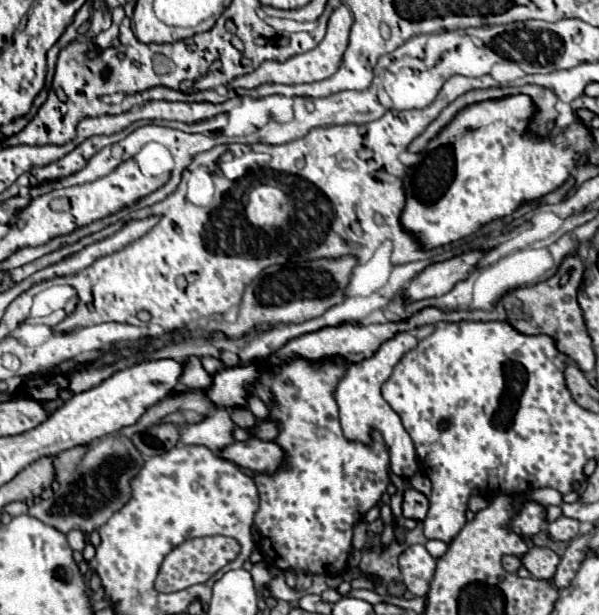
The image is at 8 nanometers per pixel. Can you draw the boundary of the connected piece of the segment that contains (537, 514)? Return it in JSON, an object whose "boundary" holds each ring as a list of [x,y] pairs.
{"boundary":[[[527,501],[521,511],[515,511],[511,521],[513,531],[527,537],[533,537],[535,533],[539,533],[543,525],[545,525],[545,507],[535,501]]]}

